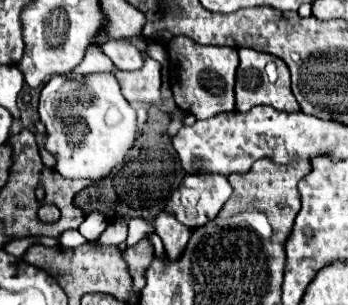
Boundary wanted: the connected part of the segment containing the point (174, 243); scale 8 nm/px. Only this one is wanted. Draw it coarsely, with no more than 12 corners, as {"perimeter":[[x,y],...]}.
{"perimeter":[[166,212],[156,216],[156,234],[166,256],[178,260],[190,230]]}

